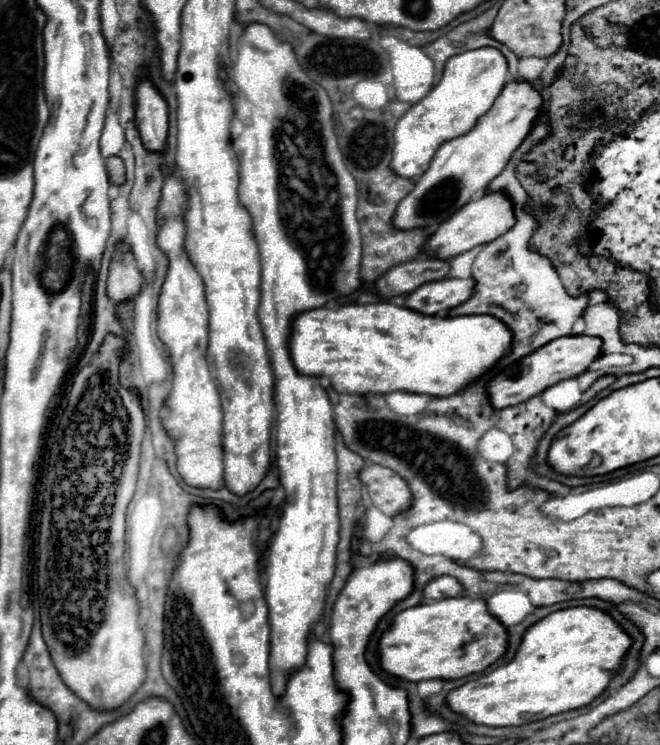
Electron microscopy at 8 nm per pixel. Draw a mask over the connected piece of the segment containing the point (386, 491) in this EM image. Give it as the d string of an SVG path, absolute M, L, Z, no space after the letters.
M374 464L360 472L360 480L368 486L372 504L382 510L386 516L394 518L412 508L414 496L408 484L390 468Z

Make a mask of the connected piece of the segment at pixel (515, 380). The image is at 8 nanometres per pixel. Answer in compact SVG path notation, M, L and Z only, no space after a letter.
M562 336L552 342L548 342L544 348L528 354L520 362L512 364L510 368L498 372L490 382L488 382L488 394L490 402L496 410L502 410L506 406L516 406L532 396L544 392L546 388L566 380L580 376L582 372L588 370L588 366L600 356L602 352L602 340L596 336Z

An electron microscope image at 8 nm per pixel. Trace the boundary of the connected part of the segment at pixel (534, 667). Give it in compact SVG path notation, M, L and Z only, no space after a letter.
M590 606L558 610L528 628L512 662L452 690L446 702L454 712L486 726L522 726L584 708L606 690L632 642L604 610Z

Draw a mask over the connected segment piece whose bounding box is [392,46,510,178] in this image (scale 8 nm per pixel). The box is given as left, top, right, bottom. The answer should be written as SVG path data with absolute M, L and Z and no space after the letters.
M484 46L452 56L444 68L442 80L430 90L426 98L416 102L398 120L394 130L392 170L404 178L416 178L424 174L436 150L444 142L468 134L478 124L478 120L490 112L508 80L508 62L498 48Z

